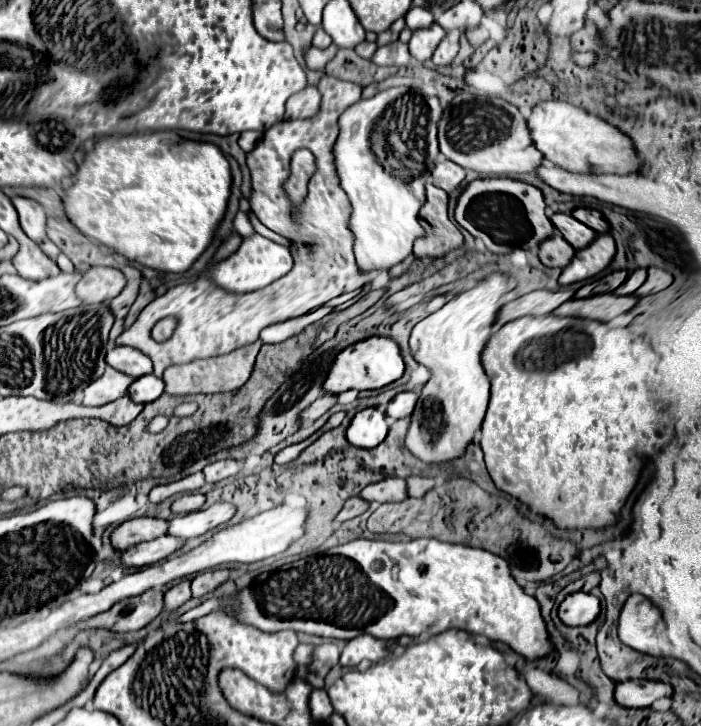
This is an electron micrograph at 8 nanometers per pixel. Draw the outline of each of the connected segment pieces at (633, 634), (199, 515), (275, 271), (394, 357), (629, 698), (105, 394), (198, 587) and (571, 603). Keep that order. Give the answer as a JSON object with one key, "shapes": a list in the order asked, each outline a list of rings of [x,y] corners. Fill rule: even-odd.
{"shapes":[[[[632,594],[626,600],[620,612],[618,636],[626,646],[650,656],[674,654],[660,610],[642,594]]],[[[218,502],[214,506],[202,508],[198,512],[186,514],[186,516],[174,516],[168,520],[168,536],[176,538],[196,538],[202,536],[216,526],[228,522],[234,516],[234,506],[228,502]]],[[[252,234],[248,238],[242,238],[242,244],[234,254],[230,254],[228,258],[216,262],[210,270],[206,270],[206,278],[210,278],[218,288],[222,288],[226,292],[236,292],[236,294],[254,292],[254,290],[260,290],[260,288],[272,284],[280,276],[288,274],[292,264],[294,264],[294,260],[292,260],[292,254],[288,248],[284,248],[260,234]]],[[[372,336],[348,346],[344,352],[340,352],[340,356],[336,356],[336,364],[332,364],[332,372],[328,372],[324,388],[330,394],[340,394],[350,388],[376,390],[396,382],[404,374],[404,370],[406,364],[400,354],[400,346],[390,336]]],[[[630,680],[616,684],[616,702],[626,708],[650,708],[658,698],[672,698],[674,686],[662,680]]],[[[106,366],[106,372],[94,380],[86,390],[84,390],[84,406],[102,406],[108,402],[118,400],[120,396],[128,394],[130,384],[134,382],[132,376],[126,376],[112,366]]],[[[208,570],[202,574],[196,574],[192,578],[192,598],[200,598],[214,588],[218,588],[222,582],[226,582],[230,576],[230,570]]],[[[574,592],[570,594],[558,610],[560,620],[566,626],[588,626],[592,624],[600,614],[600,600],[586,592]]]]}

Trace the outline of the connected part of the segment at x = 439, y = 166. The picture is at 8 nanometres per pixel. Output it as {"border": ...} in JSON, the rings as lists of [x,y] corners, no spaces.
{"border":[[[436,160],[434,168],[432,168],[432,184],[446,190],[448,194],[460,186],[460,182],[464,180],[466,172],[464,168],[460,168],[458,164],[450,162],[450,160]]]}

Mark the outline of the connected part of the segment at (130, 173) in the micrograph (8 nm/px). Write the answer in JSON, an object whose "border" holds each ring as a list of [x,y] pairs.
{"border":[[[170,130],[98,140],[74,178],[76,182],[64,198],[64,210],[82,234],[128,260],[174,274],[186,272],[212,244],[214,232],[224,220],[232,184],[230,164],[216,144],[186,140]]]}

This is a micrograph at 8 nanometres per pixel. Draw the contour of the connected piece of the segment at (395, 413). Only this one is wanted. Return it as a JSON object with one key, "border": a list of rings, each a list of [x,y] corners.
{"border":[[[400,392],[398,396],[394,396],[390,400],[390,404],[386,408],[386,416],[392,418],[392,420],[412,416],[412,412],[416,408],[416,402],[418,402],[418,394],[416,392]]]}

